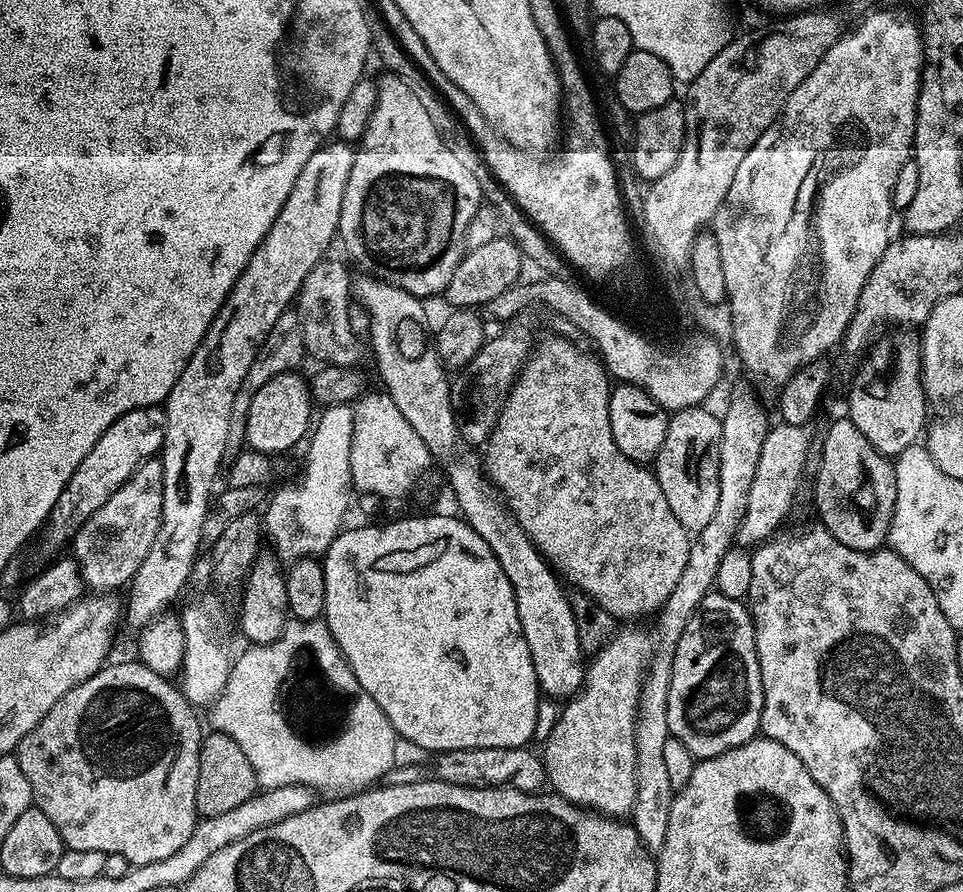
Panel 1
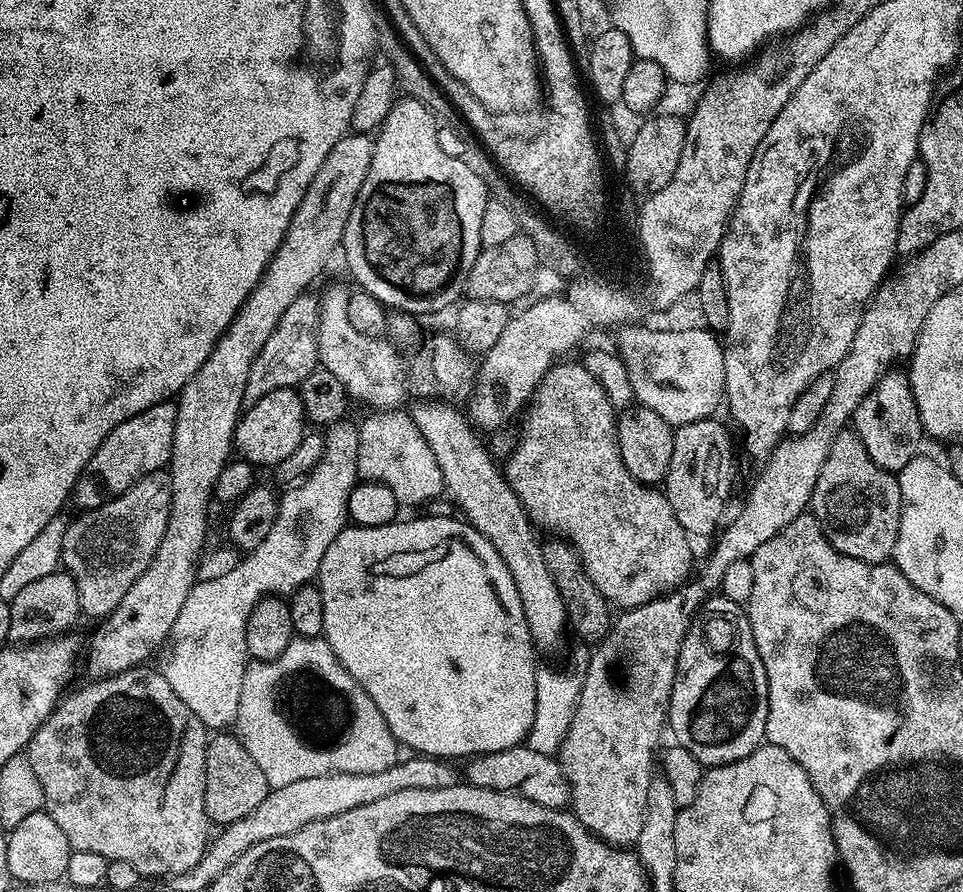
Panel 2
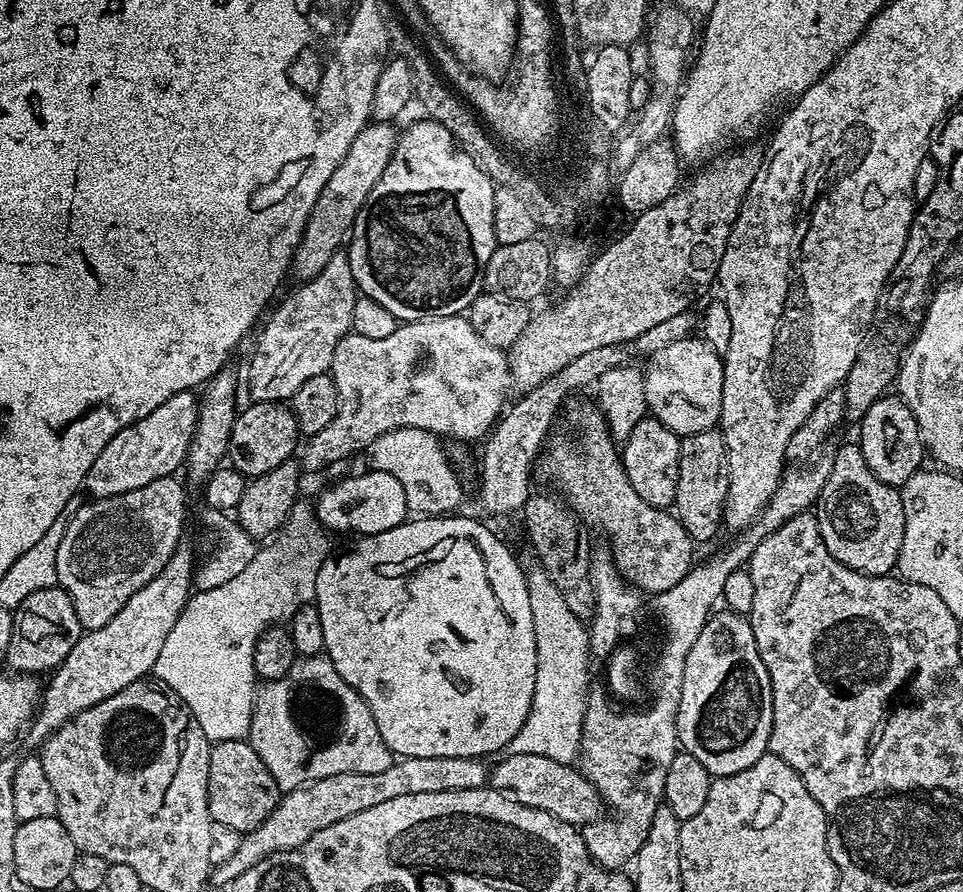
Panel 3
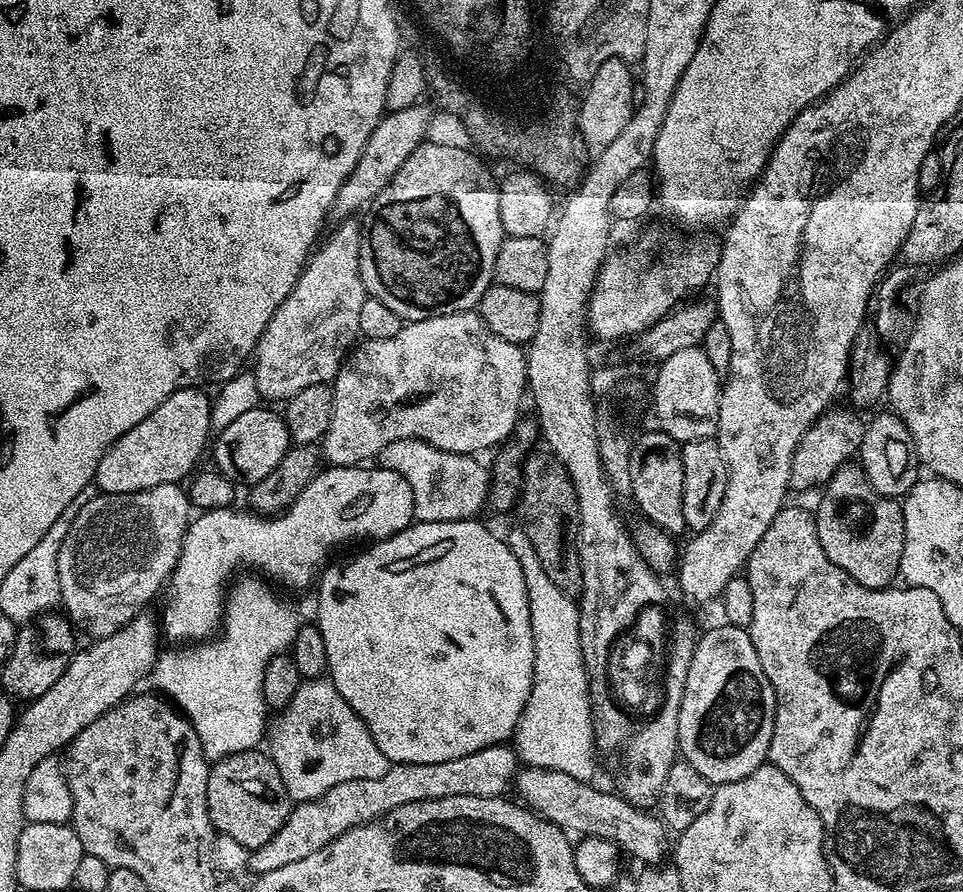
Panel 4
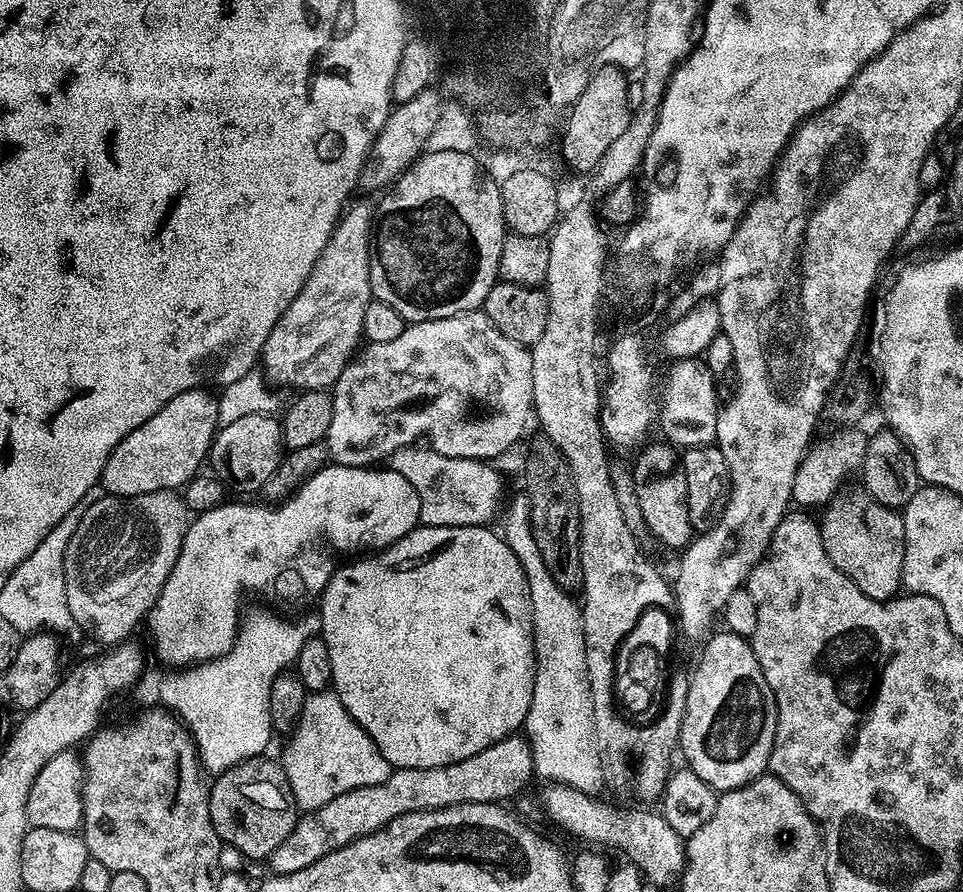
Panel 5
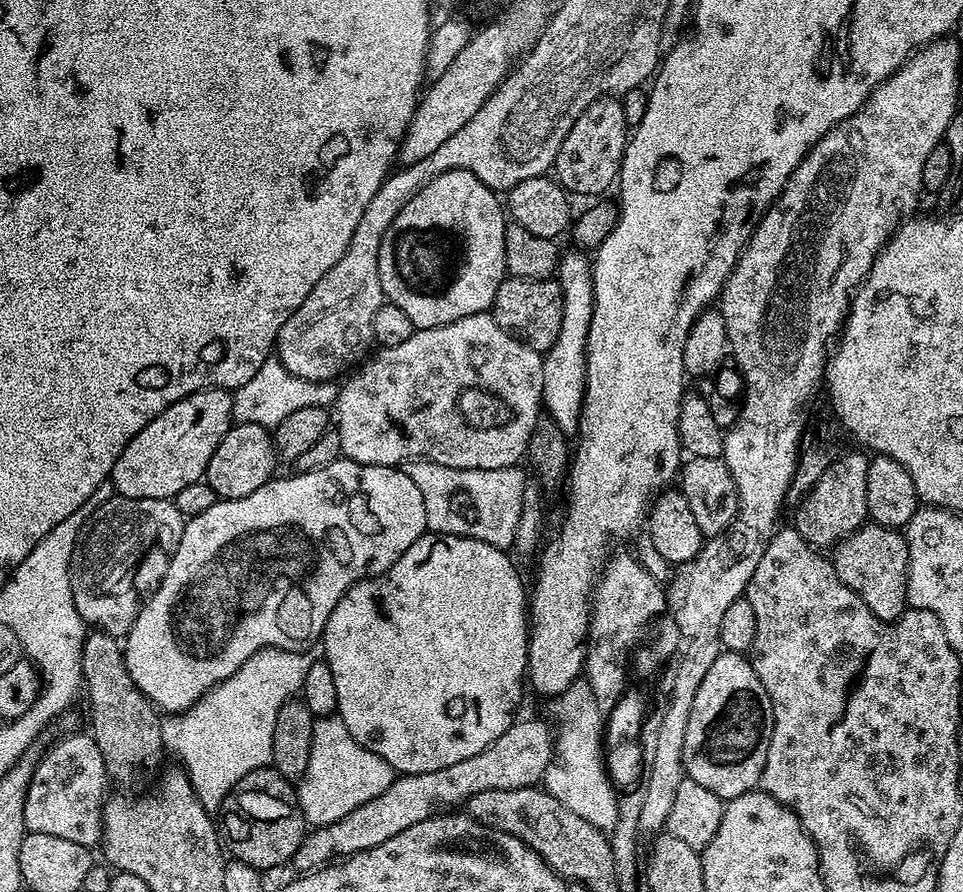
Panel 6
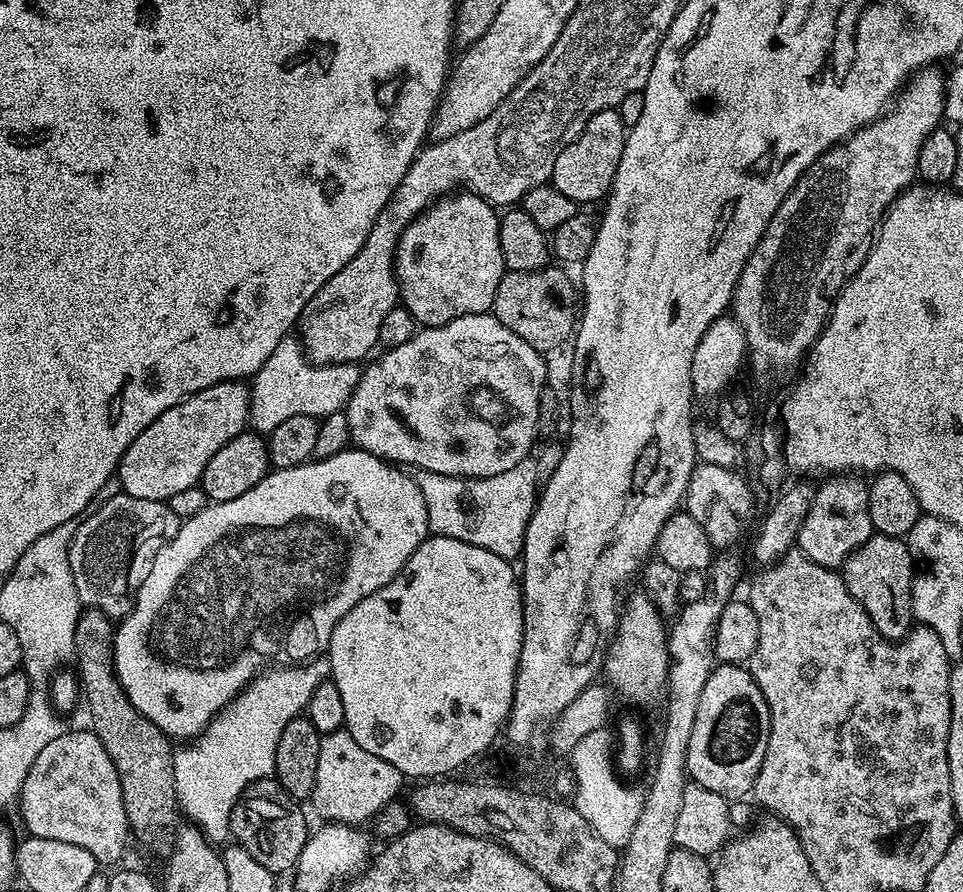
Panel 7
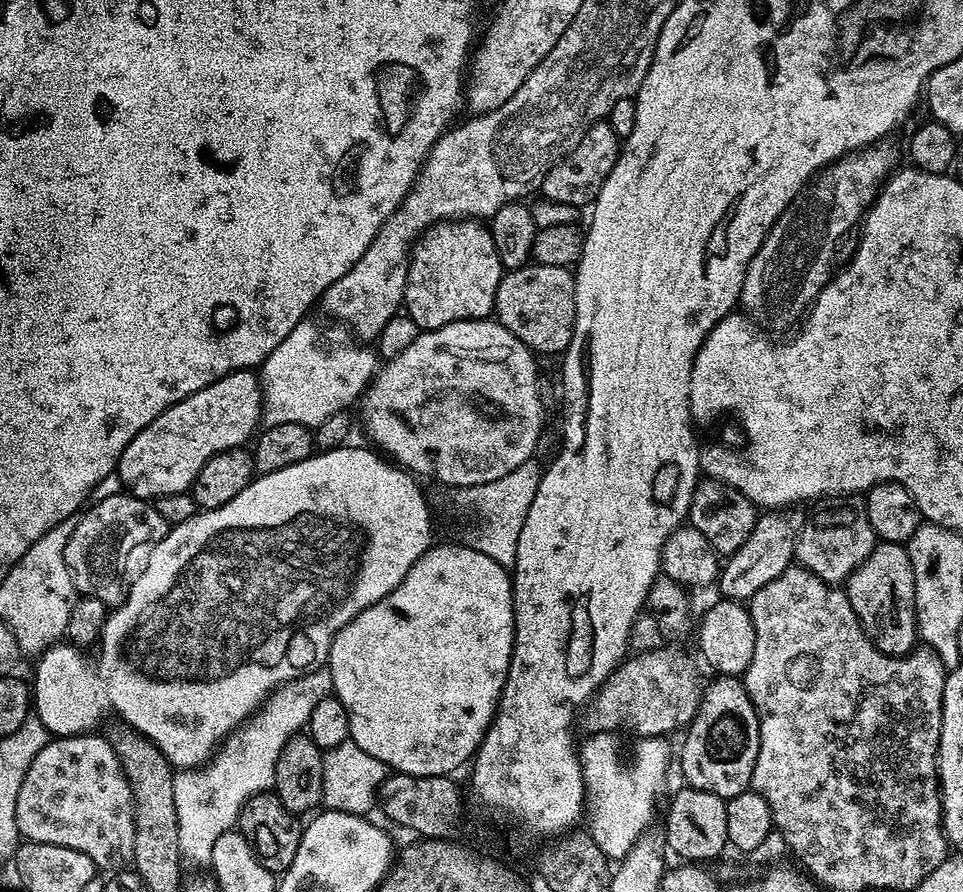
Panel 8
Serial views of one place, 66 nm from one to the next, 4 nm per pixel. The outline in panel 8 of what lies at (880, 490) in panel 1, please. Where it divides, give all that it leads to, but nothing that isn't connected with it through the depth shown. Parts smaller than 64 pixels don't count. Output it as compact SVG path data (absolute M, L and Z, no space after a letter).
M877 543L875 550L848 575L846 591L864 633L882 654L907 656L917 647L914 570L904 544Z

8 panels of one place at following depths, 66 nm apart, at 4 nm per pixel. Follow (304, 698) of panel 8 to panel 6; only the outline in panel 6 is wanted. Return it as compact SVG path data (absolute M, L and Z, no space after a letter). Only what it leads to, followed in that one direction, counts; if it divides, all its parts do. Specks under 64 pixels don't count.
M260 648L230 678L214 685L198 703L182 713L163 721L162 738L165 749L176 755L194 786L194 794L209 814L215 813L230 790L246 774L259 768L267 768L272 762L274 746L274 722L278 710L303 689L304 680L312 669L312 660L304 657L300 650L286 648Z

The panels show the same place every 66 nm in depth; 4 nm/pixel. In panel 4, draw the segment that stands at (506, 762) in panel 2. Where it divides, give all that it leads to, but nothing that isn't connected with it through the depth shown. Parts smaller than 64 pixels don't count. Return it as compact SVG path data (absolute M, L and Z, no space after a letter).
M527 766L517 771L514 781L514 788L520 791L519 799L541 820L548 820L576 838L597 836L603 840L612 840L621 853L629 852L634 859L641 860L641 865L659 865L664 851L670 848L670 840L664 837L664 821L651 811L633 807L615 791L603 792L594 785L592 782L570 778L568 774L556 770Z

